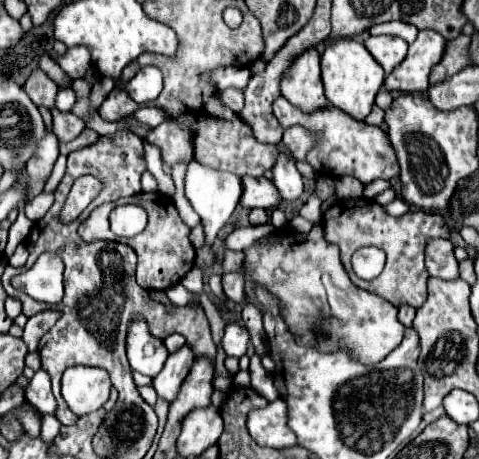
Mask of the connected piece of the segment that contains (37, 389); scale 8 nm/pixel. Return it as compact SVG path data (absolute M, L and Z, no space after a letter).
M39 368L35 372L29 386L25 388L25 400L29 400L41 414L55 412L55 398L51 394L51 382L49 382L49 374L45 374L45 370Z

